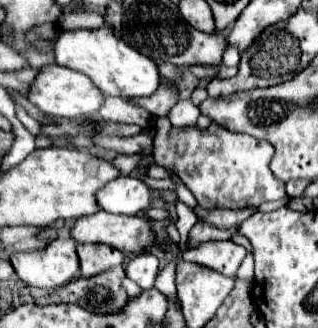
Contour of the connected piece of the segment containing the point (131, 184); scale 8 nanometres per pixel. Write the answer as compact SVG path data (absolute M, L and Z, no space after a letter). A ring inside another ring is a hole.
M119 176L111 180L101 192L97 192L97 202L105 212L111 214L139 214L145 212L151 204L149 186L131 176Z

